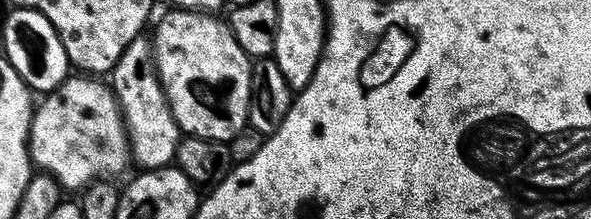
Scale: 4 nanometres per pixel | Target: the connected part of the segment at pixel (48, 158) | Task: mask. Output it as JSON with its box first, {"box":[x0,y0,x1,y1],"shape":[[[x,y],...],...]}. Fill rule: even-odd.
{"box":[30,77,133,193],"shape":[[[69,77],[62,86],[47,96],[44,104],[35,108],[32,117],[30,154],[33,164],[47,173],[68,193],[76,193],[97,181],[112,181],[133,162],[132,149],[128,140],[128,129],[120,102],[116,100],[111,86],[96,77]]]}

